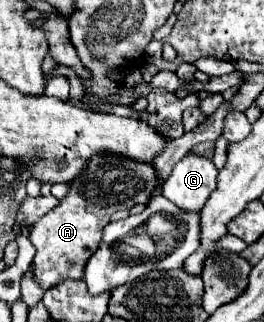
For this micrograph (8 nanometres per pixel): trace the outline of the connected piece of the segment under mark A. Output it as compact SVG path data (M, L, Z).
M97 153L83 171L69 183L69 193L55 209L43 215L29 233L37 249L35 279L51 289L65 279L83 279L87 259L101 243L101 231L117 209L131 209L137 203L147 203L159 187L159 175L151 163L141 163L117 153Z

